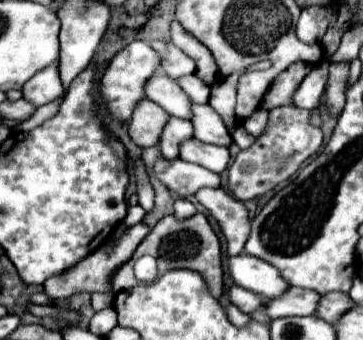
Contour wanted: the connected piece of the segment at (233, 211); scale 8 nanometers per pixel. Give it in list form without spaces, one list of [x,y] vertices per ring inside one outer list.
[[[202,188],[196,192],[196,198],[218,220],[226,236],[228,256],[242,254],[250,236],[248,208],[222,188]]]

